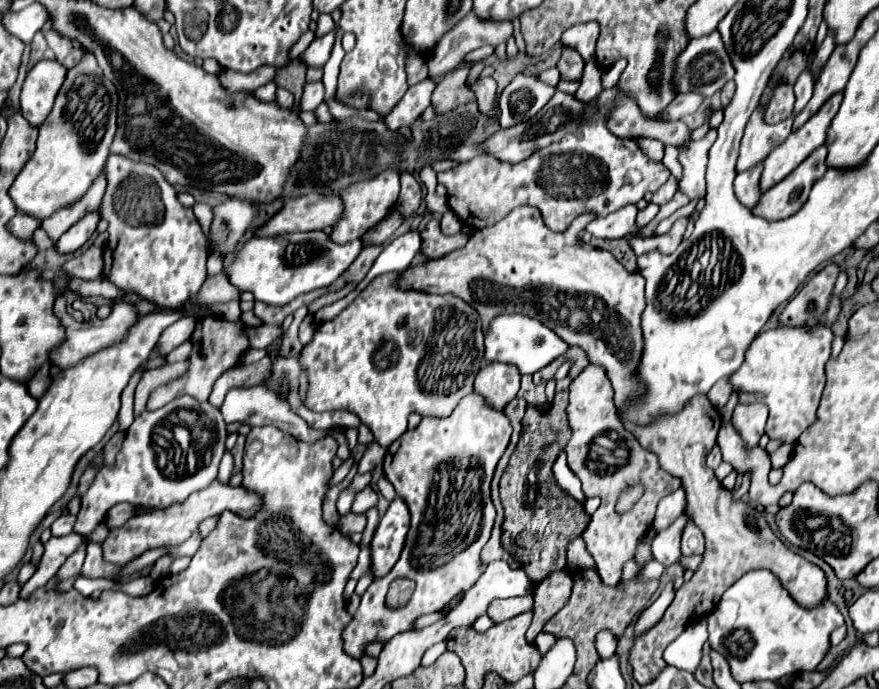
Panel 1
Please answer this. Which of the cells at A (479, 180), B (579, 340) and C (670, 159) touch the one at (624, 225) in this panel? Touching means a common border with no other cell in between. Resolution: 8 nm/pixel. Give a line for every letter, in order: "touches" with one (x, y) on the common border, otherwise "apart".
A: touches (615, 209)
B: touches (589, 221)
C: apart

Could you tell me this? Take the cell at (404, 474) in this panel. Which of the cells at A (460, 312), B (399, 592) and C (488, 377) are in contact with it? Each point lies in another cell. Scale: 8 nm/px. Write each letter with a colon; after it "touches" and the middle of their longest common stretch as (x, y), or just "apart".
A: touches (451, 411)
B: touches (389, 587)
C: touches (486, 402)

